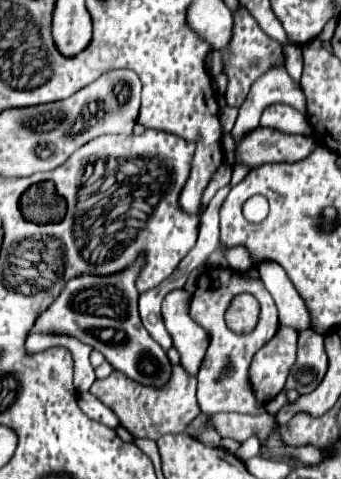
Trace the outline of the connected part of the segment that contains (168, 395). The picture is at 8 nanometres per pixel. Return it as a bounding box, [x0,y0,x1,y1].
[91,366,199,440]

